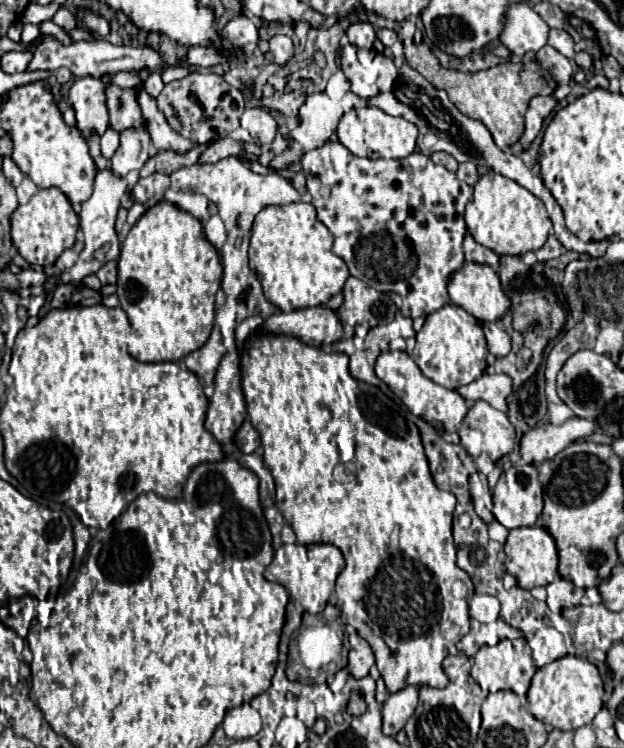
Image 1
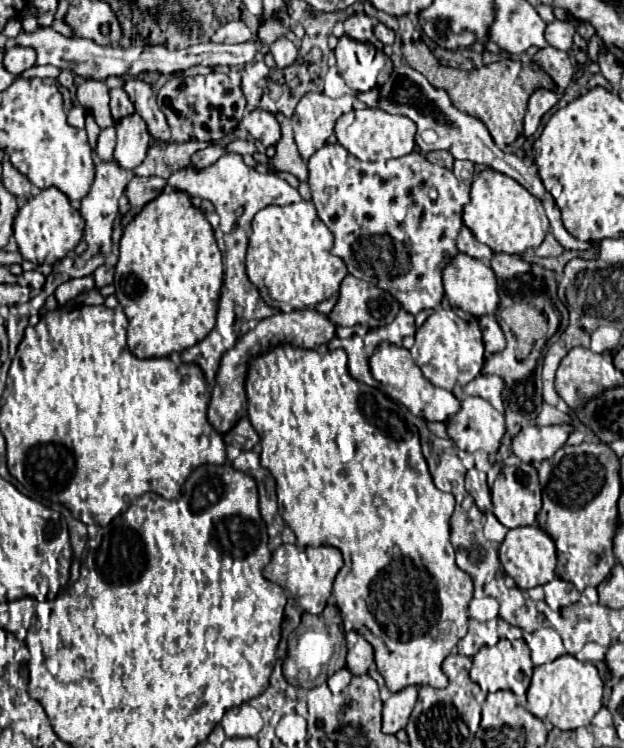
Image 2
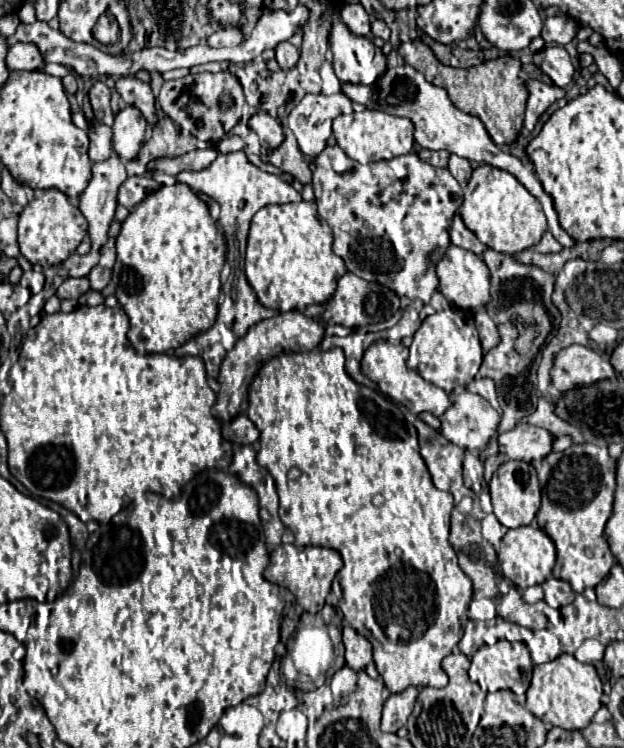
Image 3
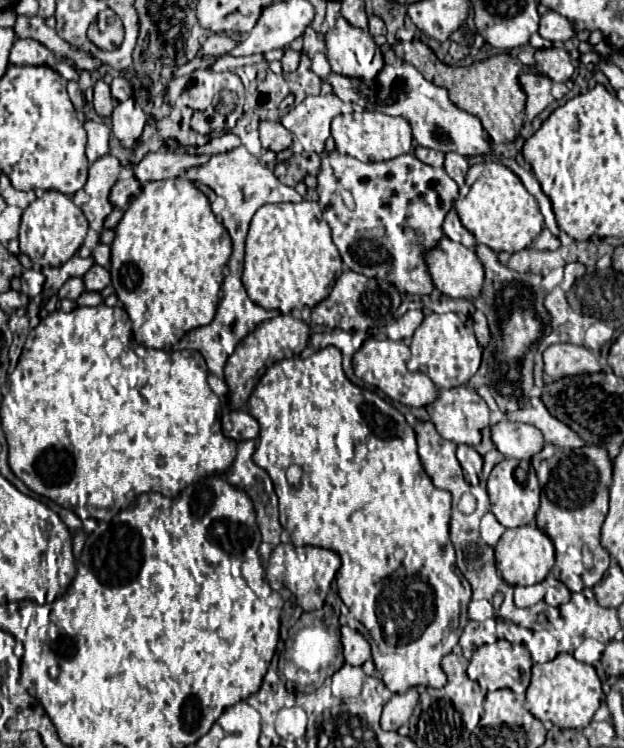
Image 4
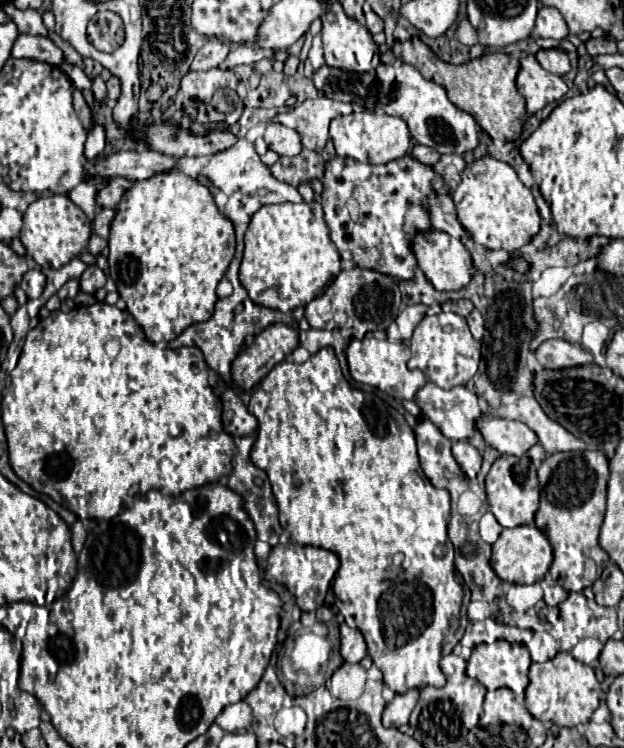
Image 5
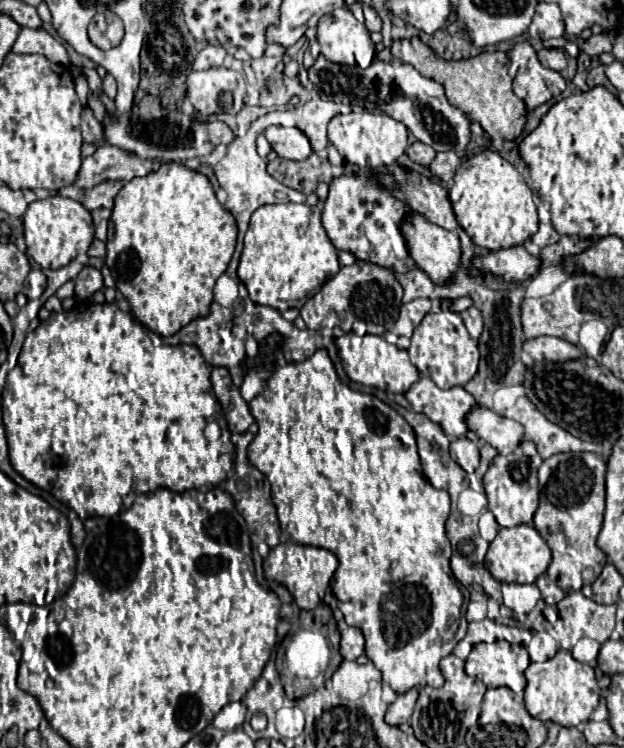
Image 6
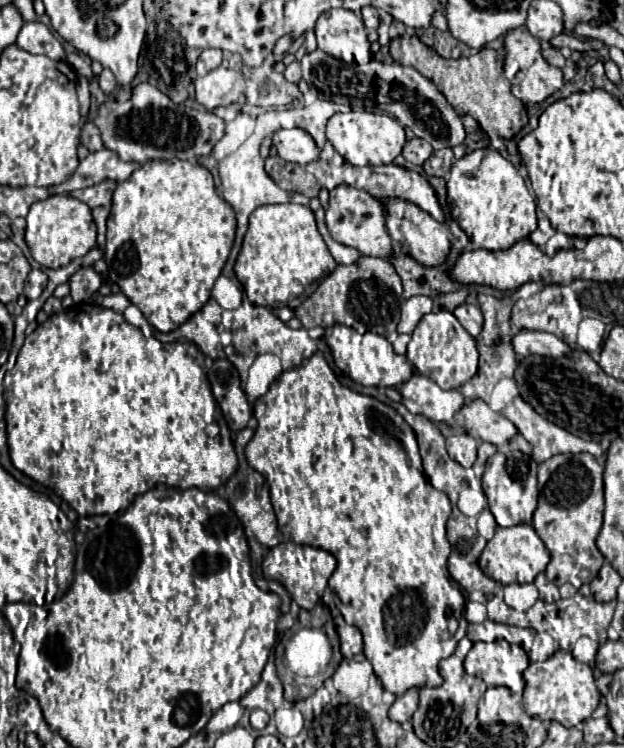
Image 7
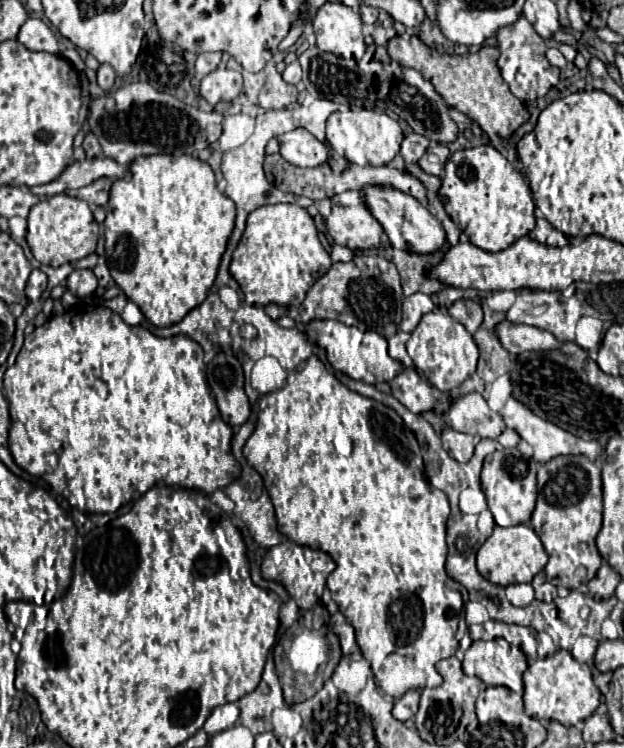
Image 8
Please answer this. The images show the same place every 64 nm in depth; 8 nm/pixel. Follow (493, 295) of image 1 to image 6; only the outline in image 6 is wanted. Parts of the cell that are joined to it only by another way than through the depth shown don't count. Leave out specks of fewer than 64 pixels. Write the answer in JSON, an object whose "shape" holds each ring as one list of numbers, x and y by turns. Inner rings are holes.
{"shape":[[414,212,414,216,406,216,406,220,402,224,398,224,398,228,404,234,406,248,408,248,410,256,412,256,412,260,416,262,416,266,422,268,436,284,450,282,450,278,456,272,458,262,460,262,458,234,456,232,446,232,444,228,438,228,436,224,430,224,430,220,426,220,418,212]]}

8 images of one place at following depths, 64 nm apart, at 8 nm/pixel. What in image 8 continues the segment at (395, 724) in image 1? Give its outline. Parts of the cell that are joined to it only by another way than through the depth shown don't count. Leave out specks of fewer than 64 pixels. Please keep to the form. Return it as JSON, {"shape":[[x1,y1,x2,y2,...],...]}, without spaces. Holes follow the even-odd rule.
{"shape":[[408,690,402,698,394,702,394,718,406,722,408,718,414,718,418,712,418,702,420,702,420,692,418,690]]}

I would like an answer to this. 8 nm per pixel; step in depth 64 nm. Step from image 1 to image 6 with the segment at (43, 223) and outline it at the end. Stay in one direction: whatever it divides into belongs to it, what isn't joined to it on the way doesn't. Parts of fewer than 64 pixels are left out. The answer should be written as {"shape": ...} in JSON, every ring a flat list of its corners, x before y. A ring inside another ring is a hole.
{"shape":[[50,196,46,200,36,200,28,206,24,214,24,240,28,254,42,268,62,268,78,254,86,254,94,240,94,224,90,212,76,200]]}

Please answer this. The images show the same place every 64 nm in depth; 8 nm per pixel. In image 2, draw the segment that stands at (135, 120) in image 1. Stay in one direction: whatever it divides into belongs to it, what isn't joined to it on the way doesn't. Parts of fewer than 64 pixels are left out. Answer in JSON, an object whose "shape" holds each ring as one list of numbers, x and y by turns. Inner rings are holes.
{"shape":[[122,88,110,90,110,110,112,110,114,120,120,120,134,112,134,104,130,102,130,98,126,96,126,92]]}

